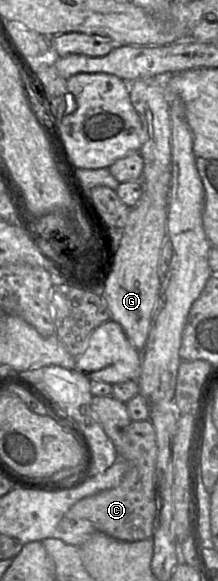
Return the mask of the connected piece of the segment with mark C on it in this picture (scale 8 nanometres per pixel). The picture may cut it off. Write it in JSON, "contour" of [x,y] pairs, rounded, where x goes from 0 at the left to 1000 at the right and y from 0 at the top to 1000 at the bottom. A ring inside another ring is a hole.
{"contour":[[[606,725],[583,735],[583,778],[564,788],[592,793],[592,809],[541,836],[390,855],[339,867],[271,900],[271,910],[307,897],[408,895],[445,914],[523,928],[615,933],[697,926],[706,919],[711,800],[720,788],[716,744],[693,725]]]}

